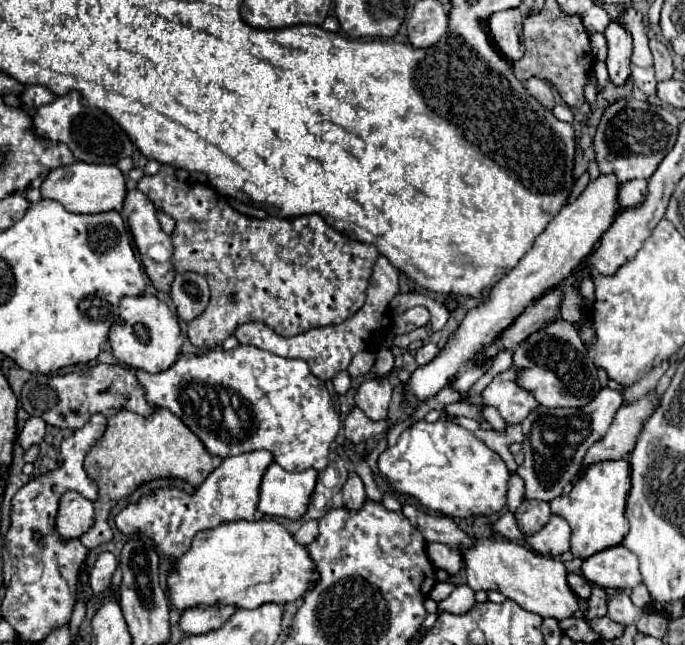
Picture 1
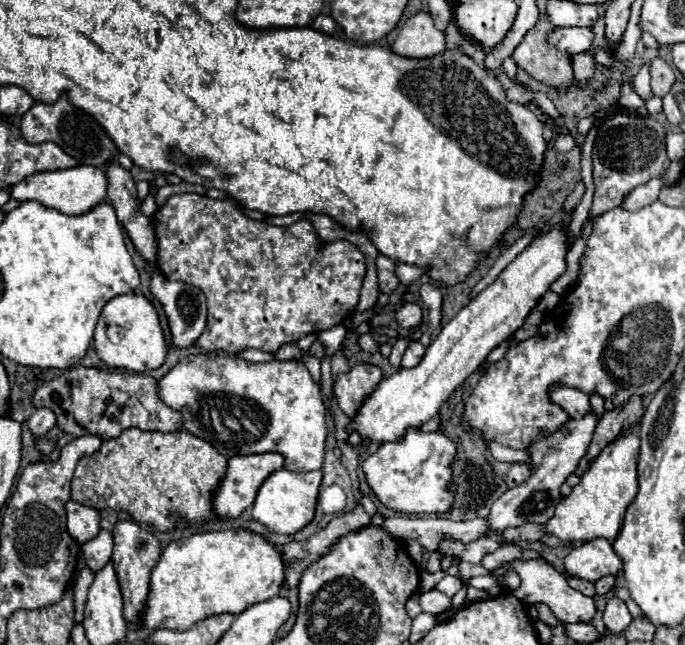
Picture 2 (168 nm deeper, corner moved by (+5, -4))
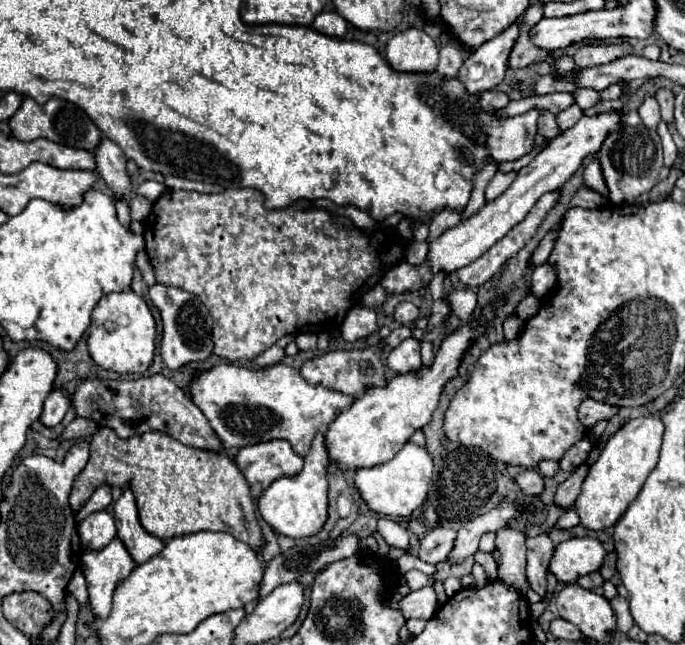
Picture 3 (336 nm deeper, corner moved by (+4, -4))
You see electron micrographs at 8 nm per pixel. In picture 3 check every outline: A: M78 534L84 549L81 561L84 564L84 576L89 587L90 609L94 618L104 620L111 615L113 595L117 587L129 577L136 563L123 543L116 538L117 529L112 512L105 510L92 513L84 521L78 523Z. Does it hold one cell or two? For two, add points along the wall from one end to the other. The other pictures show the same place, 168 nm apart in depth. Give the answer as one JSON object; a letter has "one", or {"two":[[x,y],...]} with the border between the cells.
{"A":{"two":[[115,538],[100,550],[84,552]]}}

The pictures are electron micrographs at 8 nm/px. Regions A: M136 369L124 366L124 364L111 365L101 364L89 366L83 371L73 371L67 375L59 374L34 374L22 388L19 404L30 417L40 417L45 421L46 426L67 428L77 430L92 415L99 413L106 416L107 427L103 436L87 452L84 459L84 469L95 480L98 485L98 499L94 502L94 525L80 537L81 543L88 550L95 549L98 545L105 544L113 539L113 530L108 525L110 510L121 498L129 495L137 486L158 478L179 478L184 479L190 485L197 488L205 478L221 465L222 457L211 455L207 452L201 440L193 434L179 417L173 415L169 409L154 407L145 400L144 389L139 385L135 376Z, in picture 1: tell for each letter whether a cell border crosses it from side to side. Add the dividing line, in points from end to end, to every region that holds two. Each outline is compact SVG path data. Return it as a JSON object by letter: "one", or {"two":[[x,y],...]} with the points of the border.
{"A":{"two":[[154,407],[146,415],[132,410],[120,409],[106,416]]}}

